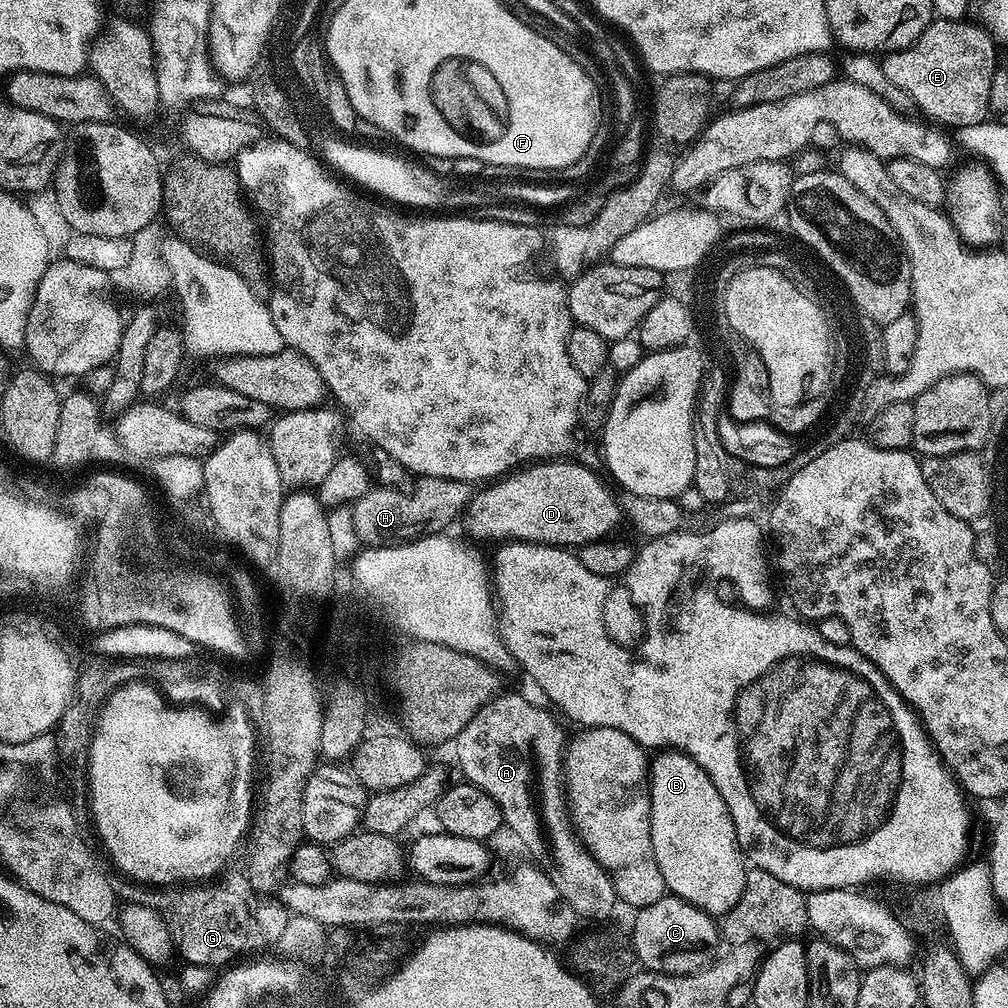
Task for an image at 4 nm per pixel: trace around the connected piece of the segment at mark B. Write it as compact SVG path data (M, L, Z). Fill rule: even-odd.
M664 750L650 764L652 793L652 845L658 870L662 870L664 887L671 895L690 902L713 918L722 918L742 898L746 875L746 857L736 841L734 822L722 802L722 794L710 782L702 766L698 766L684 752Z

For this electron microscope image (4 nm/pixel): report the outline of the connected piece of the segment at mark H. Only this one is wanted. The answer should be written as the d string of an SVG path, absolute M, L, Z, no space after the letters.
M421 476L415 482L412 496L396 488L372 486L351 505L354 530L361 545L391 546L443 533L455 520L457 523L463 517L464 509L474 495L473 485L467 480Z

